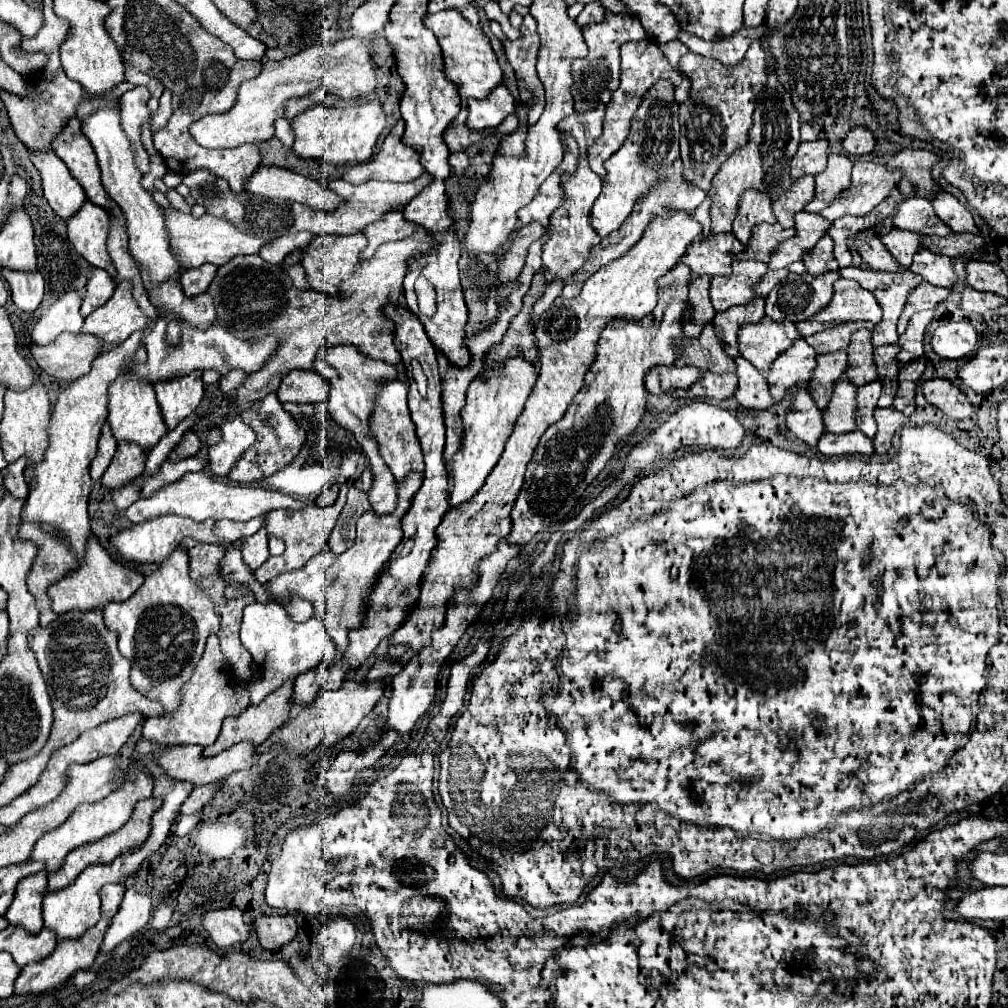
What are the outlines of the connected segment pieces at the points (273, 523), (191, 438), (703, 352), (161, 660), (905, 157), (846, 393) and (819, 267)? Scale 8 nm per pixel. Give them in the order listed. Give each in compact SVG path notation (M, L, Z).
M341 484L339 488L339 496L335 500L333 506L329 508L319 508L317 504L311 504L303 510L297 510L297 512L289 512L289 510L273 510L269 512L269 516L265 516L265 524L267 524L267 534L269 536L279 536L283 542L285 542L285 552L281 556L271 556L265 564L261 564L253 576L265 584L269 580L273 580L275 576L283 574L283 572L289 572L289 570L299 570L307 564L307 560L321 552L335 528L335 522L337 522L337 516L341 512L341 508L345 506L345 498L347 498L347 484Z
M187 432L183 436L183 440L179 442L179 446L169 454L169 460L173 460L173 462L185 460L185 458L191 458L191 456L199 454L199 450L201 450L201 440L193 432Z
M711 324L705 326L703 334L697 340L687 340L681 356L677 358L677 366L695 366L713 374L729 374L737 368L735 360L731 356L725 356L723 344L717 340Z
M177 548L165 564L159 566L157 572L145 578L139 592L135 592L129 600L119 604L107 604L103 610L105 624L111 632L117 634L121 654L131 662L131 684L147 698L159 700L167 712L175 712L181 706L181 688L191 680L193 668L197 668L197 660L203 654L205 640L219 632L221 614L215 610L213 598L205 594L189 576L189 558Z
M901 150L893 158L887 160L887 168L901 168L903 178L899 182L903 198L917 196L925 200L933 200L935 194L943 192L943 188L933 180L933 166L939 164L939 156L929 150Z
M841 376L833 388L833 398L823 412L825 430L833 434L855 432L857 428L857 386L849 380L849 376Z
M823 236L811 254L803 258L809 274L821 274L821 272L835 272L839 270L839 264L833 256L833 240L829 236Z

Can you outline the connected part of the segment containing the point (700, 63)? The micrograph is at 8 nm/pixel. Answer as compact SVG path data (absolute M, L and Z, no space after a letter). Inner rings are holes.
M753 42L739 66L723 66L717 60L685 54L679 60L681 72L691 80L691 100L679 108L679 124L681 124L681 162L685 180L689 184L697 184L703 192L709 192L713 176L719 172L721 164L749 140L749 128L753 126L753 108L757 108L757 92L765 88L765 50L759 42Z

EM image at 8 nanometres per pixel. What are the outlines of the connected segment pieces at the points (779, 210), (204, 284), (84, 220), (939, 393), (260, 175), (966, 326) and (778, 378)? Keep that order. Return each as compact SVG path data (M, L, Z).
M803 176L801 180L793 182L791 190L773 202L773 212L779 224L785 228L793 228L793 216L801 212L805 204L809 204L809 200L813 200L813 192L815 192L813 176Z
M201 264L199 268L189 268L189 270L181 272L179 282L183 286L185 296L193 298L193 296L207 292L215 274L217 274L217 266L213 266L213 264Z
M89 200L67 224L69 242L73 248L95 268L105 270L115 278L115 268L107 254L107 236L109 236L109 216L99 206L93 206Z
M935 378L935 380L923 382L923 392L929 404L937 406L943 414L951 418L961 420L975 412L967 394L947 378Z
M275 166L257 168L257 172L247 180L245 190L263 198L291 200L325 212L333 212L339 204L345 204L345 198L321 186L317 180Z
M967 320L945 322L935 330L931 346L943 358L949 360L965 358L977 346L977 330Z
M797 340L787 352L783 352L767 372L769 390L775 402L785 400L797 388L809 390L813 368L817 368L817 352L805 344L805 340Z

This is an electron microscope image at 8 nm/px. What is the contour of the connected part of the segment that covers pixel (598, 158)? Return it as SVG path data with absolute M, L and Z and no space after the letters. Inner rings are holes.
M639 40L639 42L627 42L625 48L621 48L621 84L619 88L613 92L613 100L609 100L609 104L605 106L605 120L603 120L603 134L599 136L599 140L589 148L589 164L591 170L597 172L601 178L605 178L605 168L603 162L615 154L621 144L625 142L629 130L631 130L631 118L633 112L639 108L641 104L641 96L645 96L645 92L657 82L657 80L671 80L673 84L681 82L681 74L675 72L669 66L669 60L663 56L663 52L659 50L659 46L655 42L649 40Z

